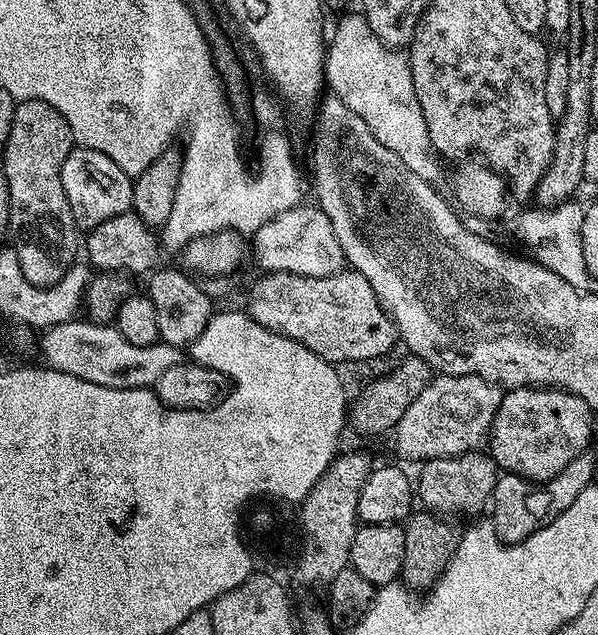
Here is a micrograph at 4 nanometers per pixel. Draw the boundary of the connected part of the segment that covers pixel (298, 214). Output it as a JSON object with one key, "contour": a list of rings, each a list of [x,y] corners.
{"contour":[[[316,205],[305,206],[287,209],[253,232],[253,255],[262,267],[262,272],[282,271],[307,277],[331,277],[346,270],[343,245],[339,245],[339,237],[335,237],[335,229],[331,229],[327,213],[323,213],[323,209]]]}

